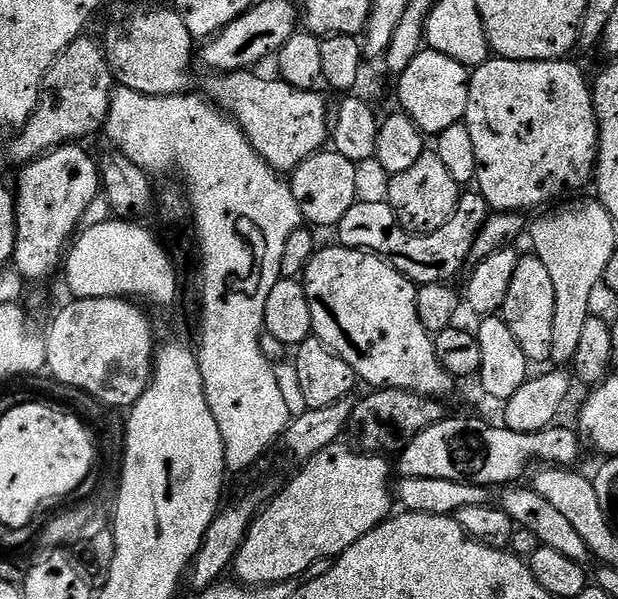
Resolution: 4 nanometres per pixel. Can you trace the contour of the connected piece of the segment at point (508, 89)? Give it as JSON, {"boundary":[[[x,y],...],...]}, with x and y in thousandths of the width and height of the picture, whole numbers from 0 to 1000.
{"boundary":[[[791,95],[762,120],[748,204],[761,215],[761,230],[767,235],[767,262],[772,264],[769,311],[798,354],[848,356],[853,346],[879,347],[921,322],[943,321],[939,317],[960,304],[971,215],[964,204],[964,180],[958,175],[958,147],[953,134],[945,134],[943,122],[919,104],[913,98],[838,102]]]}

